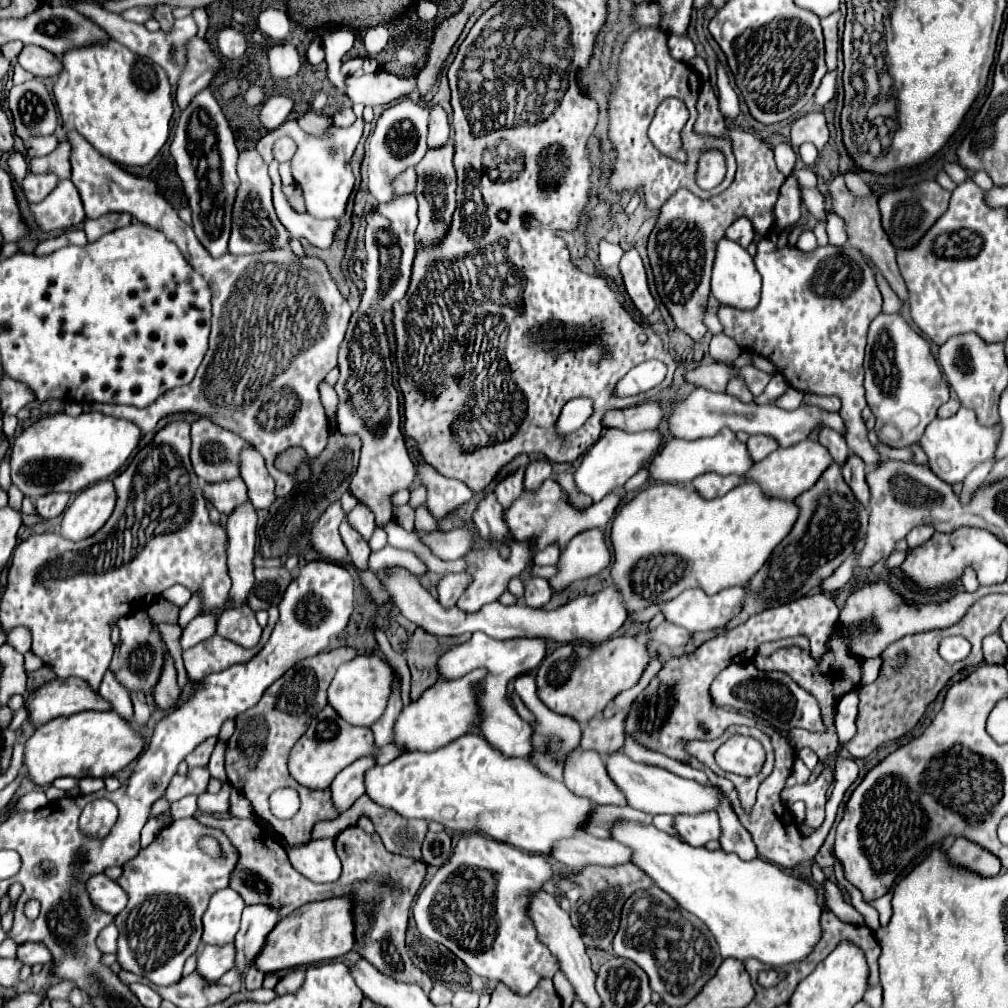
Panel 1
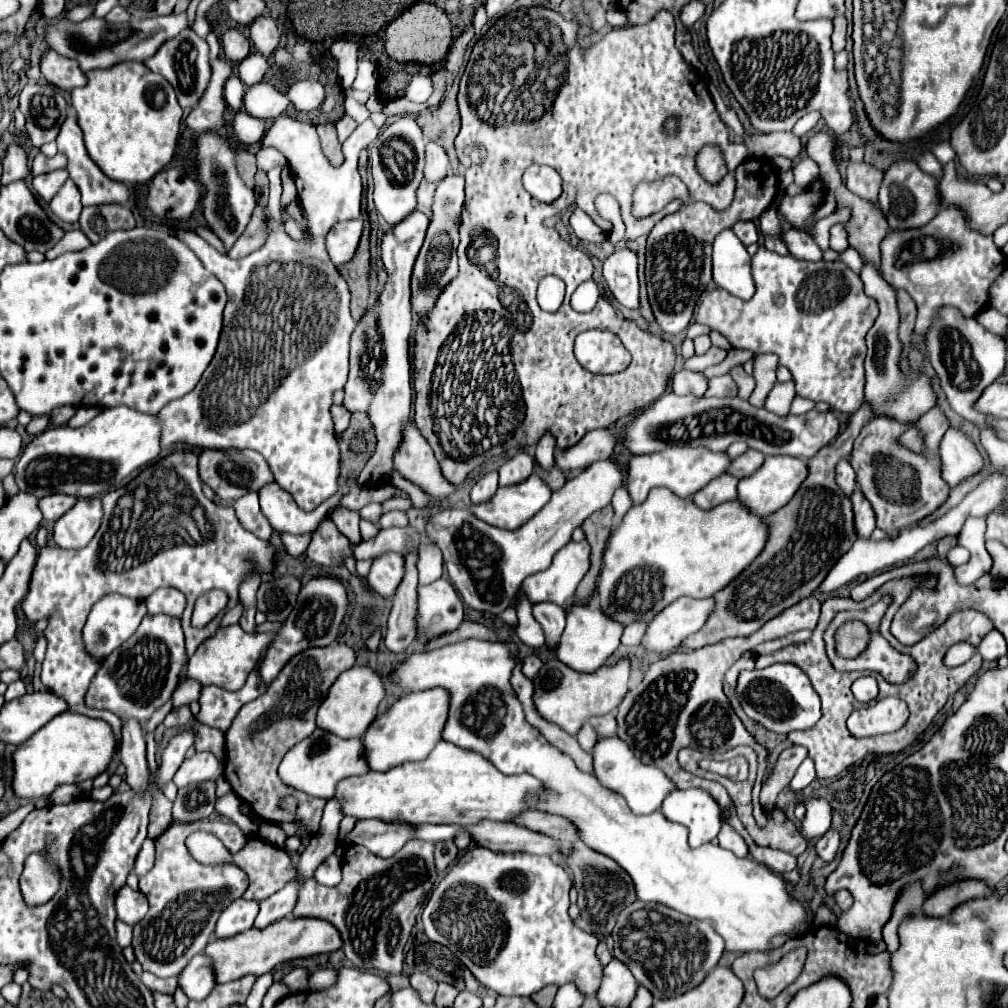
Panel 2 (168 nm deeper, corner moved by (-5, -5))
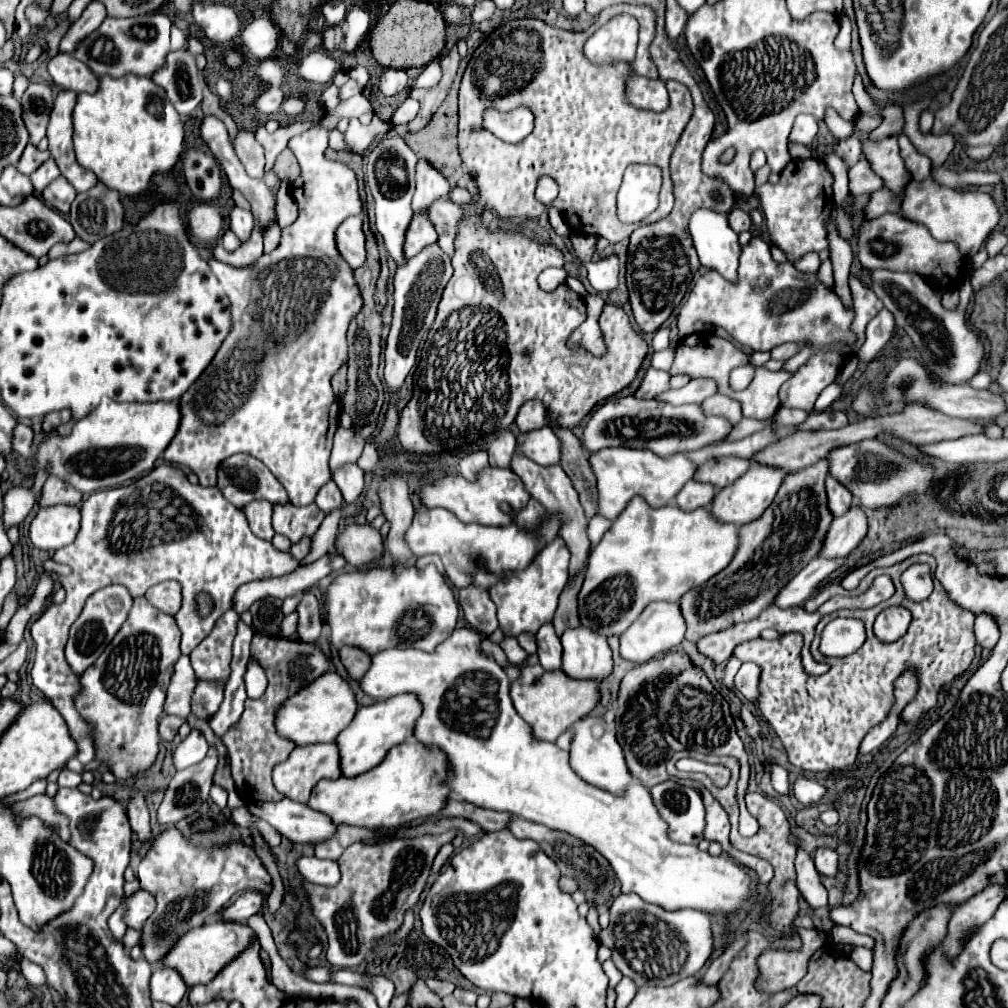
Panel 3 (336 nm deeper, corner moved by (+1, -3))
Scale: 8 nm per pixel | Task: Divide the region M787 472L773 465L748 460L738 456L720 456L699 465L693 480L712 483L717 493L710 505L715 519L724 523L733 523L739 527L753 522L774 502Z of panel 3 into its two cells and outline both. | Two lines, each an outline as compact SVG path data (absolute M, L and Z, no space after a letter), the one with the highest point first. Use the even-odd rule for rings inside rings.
M720 456L699 465L693 480L703 483L712 483L717 490L731 485L746 474L751 460L738 456Z
M751 460L745 475L736 479L731 485L717 491L710 505L710 512L715 519L724 523L733 523L738 528L742 524L753 522L754 519L762 516L762 513L774 502L786 474L787 472L779 467Z

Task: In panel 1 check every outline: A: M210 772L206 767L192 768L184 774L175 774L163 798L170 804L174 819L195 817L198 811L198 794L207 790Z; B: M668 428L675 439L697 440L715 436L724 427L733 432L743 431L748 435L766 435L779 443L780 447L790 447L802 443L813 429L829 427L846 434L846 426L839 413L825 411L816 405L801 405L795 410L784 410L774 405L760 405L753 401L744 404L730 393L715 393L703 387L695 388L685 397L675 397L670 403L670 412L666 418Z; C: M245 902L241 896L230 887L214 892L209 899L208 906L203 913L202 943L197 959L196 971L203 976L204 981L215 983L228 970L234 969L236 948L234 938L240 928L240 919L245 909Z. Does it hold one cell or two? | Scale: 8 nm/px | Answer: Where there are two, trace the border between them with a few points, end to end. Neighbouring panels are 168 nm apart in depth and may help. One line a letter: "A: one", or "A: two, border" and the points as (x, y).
A: two, border (197, 795), (185, 795), (170, 804)
B: one
C: two, border (233, 943), (228, 942), (221, 945), (203, 944)

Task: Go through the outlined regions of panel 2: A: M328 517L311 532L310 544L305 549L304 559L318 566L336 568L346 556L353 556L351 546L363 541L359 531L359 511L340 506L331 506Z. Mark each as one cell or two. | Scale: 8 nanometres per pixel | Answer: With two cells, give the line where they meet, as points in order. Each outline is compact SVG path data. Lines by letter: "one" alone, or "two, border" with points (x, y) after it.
A: two, border (328, 516), (332, 523), (352, 544)

